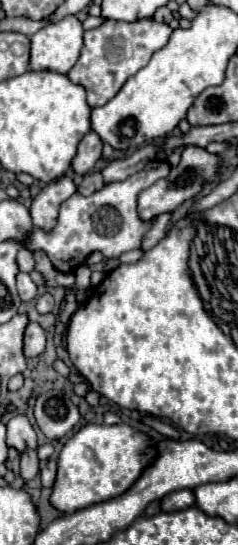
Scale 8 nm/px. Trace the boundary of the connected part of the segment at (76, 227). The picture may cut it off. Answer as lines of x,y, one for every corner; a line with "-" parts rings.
153,159
151,163
147,163
147,167
143,171
127,177
125,181
103,185
103,189
95,191
89,197
83,197
79,193
71,195
71,199
67,199
67,203
63,203
63,207
59,209
59,217
57,217
55,227
51,231
35,229
35,233
27,239
25,247
31,253
35,253
35,251
47,253
53,267
61,273
75,273
75,269
93,251
101,251
107,259
111,259
111,257
119,257
125,251
139,249
141,239
149,231
153,221
143,223
139,219
139,215
137,215
137,195
139,195
139,191
147,189
149,185
159,181
161,177
167,177
169,169
171,167
169,167
167,161

